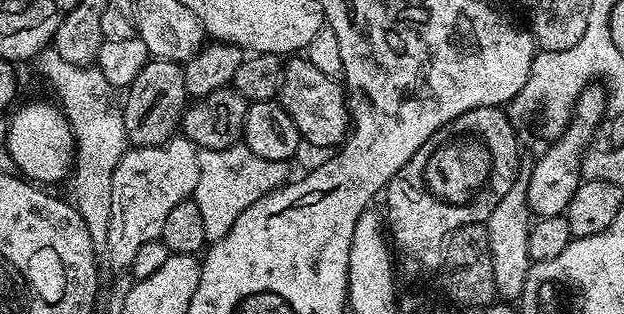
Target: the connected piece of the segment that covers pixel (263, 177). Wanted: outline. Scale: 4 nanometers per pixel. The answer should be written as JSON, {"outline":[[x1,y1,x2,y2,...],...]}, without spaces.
{"outline":[[243,143,232,148,201,150,198,154,198,178,192,200,204,216,204,234,207,243,226,237,232,224,244,209,251,207,269,191,285,185,291,177,291,165,284,161,265,160]]}

